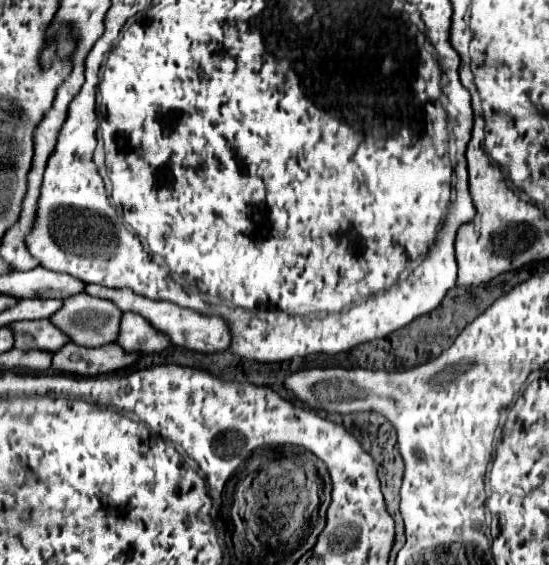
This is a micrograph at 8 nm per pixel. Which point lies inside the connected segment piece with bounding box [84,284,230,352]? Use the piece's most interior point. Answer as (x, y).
(185, 328)

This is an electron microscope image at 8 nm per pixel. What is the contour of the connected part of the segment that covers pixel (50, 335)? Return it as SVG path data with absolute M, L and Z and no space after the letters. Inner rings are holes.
M50 320L12 322L10 328L14 332L14 348L18 350L56 352L56 348L68 342L68 338L56 326L52 326Z

